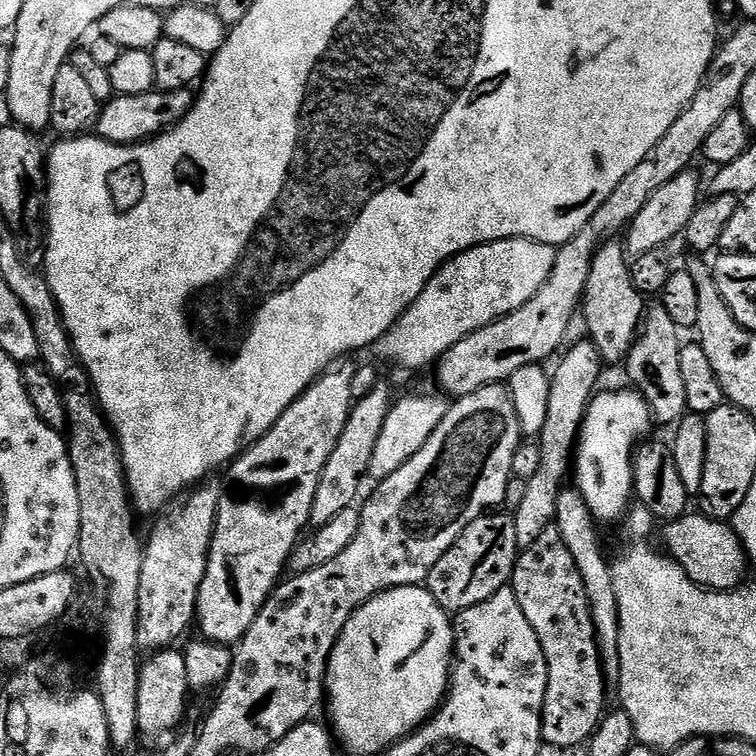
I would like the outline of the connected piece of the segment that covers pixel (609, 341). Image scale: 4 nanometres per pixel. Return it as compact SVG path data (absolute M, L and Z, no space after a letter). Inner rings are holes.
M609 238L597 248L592 265L590 266L590 274L586 278L586 290L582 301L582 314L586 318L586 326L588 327L588 339L592 345L598 350L601 361L605 365L616 364L627 361L628 352L632 348L640 331L640 325L644 319L646 311L646 297L644 293L637 290L632 281L632 270L630 267L630 257L625 241L620 238Z

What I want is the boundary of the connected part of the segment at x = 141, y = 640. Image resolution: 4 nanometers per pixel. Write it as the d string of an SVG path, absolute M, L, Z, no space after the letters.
M205 483L189 491L175 507L159 517L161 520L153 526L152 533L146 536L142 582L138 582L136 623L136 646L141 653L151 654L171 649L175 645L172 643L182 639L188 627L193 627L198 590L206 574L208 551L222 491L219 483L212 483Z

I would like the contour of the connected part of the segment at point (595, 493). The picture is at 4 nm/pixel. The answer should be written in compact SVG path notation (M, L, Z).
M600 390L593 395L574 449L574 484L582 498L586 498L586 506L597 522L616 520L629 511L628 499L631 501L634 496L632 458L638 445L647 437L644 435L654 428L652 412L643 396L635 390L627 391Z

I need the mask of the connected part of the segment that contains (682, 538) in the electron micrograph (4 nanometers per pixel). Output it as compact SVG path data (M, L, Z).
M685 514L663 525L664 540L668 543L667 555L686 570L689 578L714 592L731 592L745 583L744 571L750 568L744 543L738 538L731 523L712 520L703 514Z

